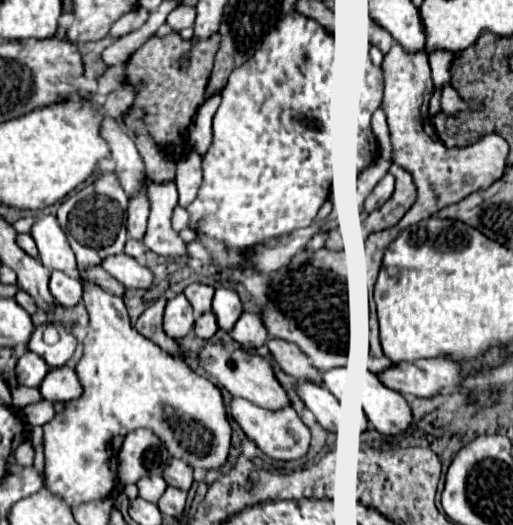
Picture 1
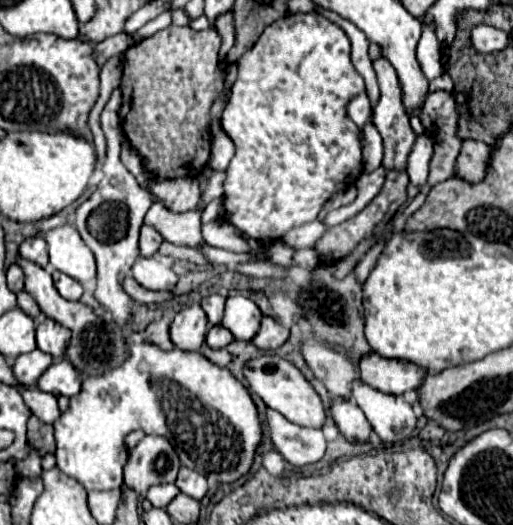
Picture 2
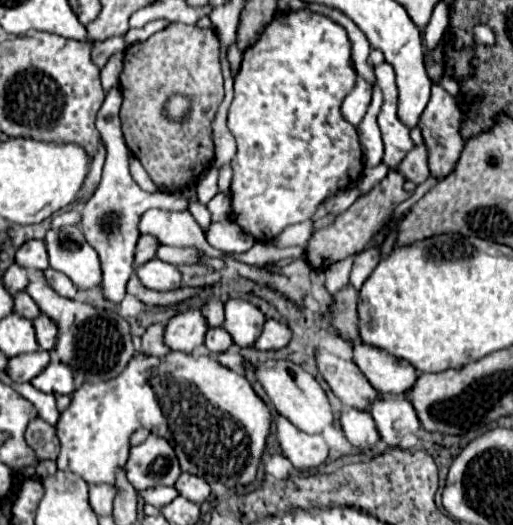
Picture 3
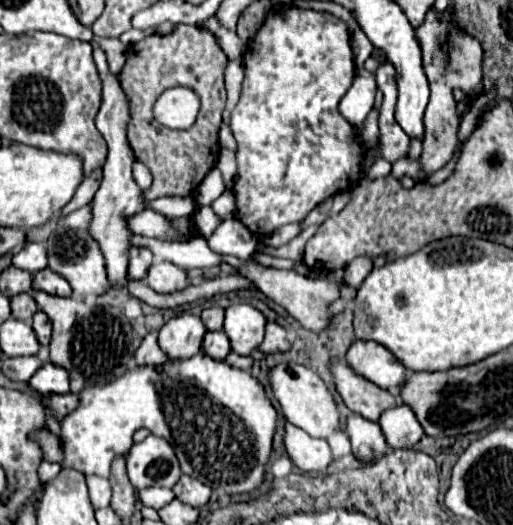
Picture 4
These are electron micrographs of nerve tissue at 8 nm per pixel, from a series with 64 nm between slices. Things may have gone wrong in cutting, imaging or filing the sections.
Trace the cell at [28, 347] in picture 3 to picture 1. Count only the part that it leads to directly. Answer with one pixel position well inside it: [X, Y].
[9, 325]

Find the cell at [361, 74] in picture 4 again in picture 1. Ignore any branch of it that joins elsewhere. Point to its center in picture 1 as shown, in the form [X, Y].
[380, 131]

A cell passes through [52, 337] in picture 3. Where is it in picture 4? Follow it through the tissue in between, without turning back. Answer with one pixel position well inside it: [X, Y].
[43, 328]

